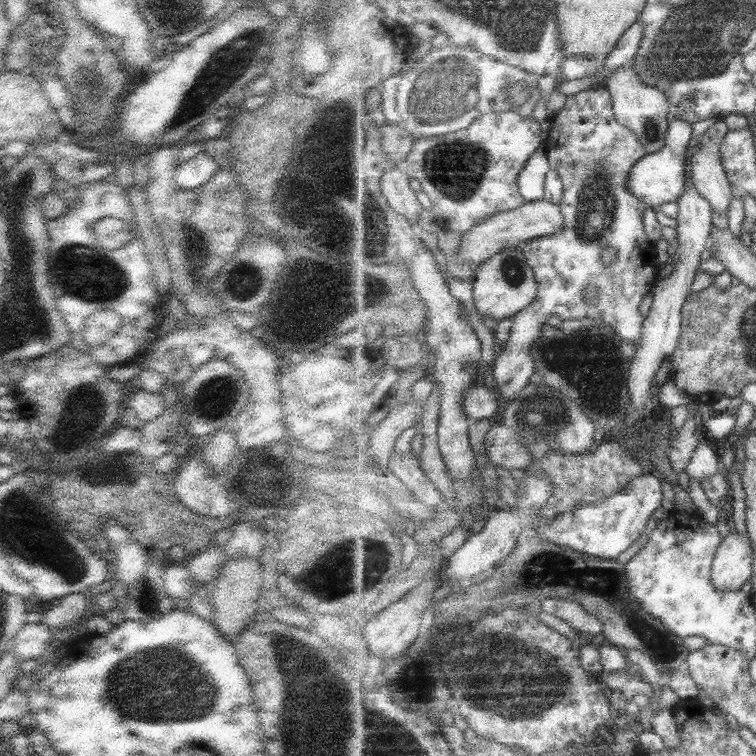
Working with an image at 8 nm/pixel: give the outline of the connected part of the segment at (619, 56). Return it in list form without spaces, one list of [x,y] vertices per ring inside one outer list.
[[[638,21],[630,30],[627,30],[627,33],[620,39],[620,44],[608,55],[605,71],[618,70],[622,66],[627,66],[631,61],[634,62],[643,45],[644,37],[646,37],[644,24]]]

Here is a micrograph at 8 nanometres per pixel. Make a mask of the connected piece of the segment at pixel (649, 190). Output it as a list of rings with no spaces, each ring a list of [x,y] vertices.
[[[674,118],[667,134],[666,146],[663,150],[646,156],[634,166],[629,175],[628,189],[640,198],[640,201],[646,202],[652,208],[660,209],[670,202],[677,202],[687,190],[686,166],[688,166],[688,155],[692,150],[690,142],[693,137],[692,123],[684,118]]]

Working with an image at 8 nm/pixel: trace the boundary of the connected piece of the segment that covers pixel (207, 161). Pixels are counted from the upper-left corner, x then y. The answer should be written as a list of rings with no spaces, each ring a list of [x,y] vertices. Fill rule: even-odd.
[[[203,149],[187,162],[178,164],[175,182],[180,189],[193,192],[194,189],[206,184],[212,176],[221,172],[224,163],[216,162],[214,157]]]

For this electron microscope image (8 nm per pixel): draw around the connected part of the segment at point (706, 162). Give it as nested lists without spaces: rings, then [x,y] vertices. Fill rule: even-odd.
[[[718,120],[699,137],[702,147],[693,149],[691,164],[695,188],[714,206],[716,212],[727,217],[734,194],[721,148],[730,131],[725,120]]]

